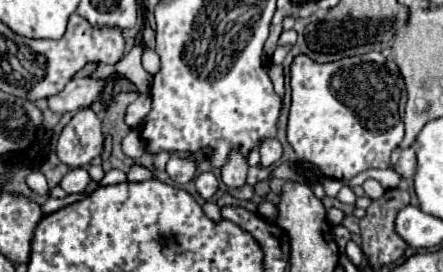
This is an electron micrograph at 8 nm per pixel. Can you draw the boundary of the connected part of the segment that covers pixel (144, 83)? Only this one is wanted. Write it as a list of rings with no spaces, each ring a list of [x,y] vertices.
[[[136,45],[136,47],[132,47],[130,53],[126,53],[126,57],[118,65],[108,65],[106,71],[102,71],[102,65],[98,65],[90,77],[104,79],[112,73],[120,73],[120,75],[126,75],[126,79],[130,79],[138,87],[138,93],[148,93],[150,85],[152,85],[152,75],[144,71],[140,57],[142,57],[142,47]]]

